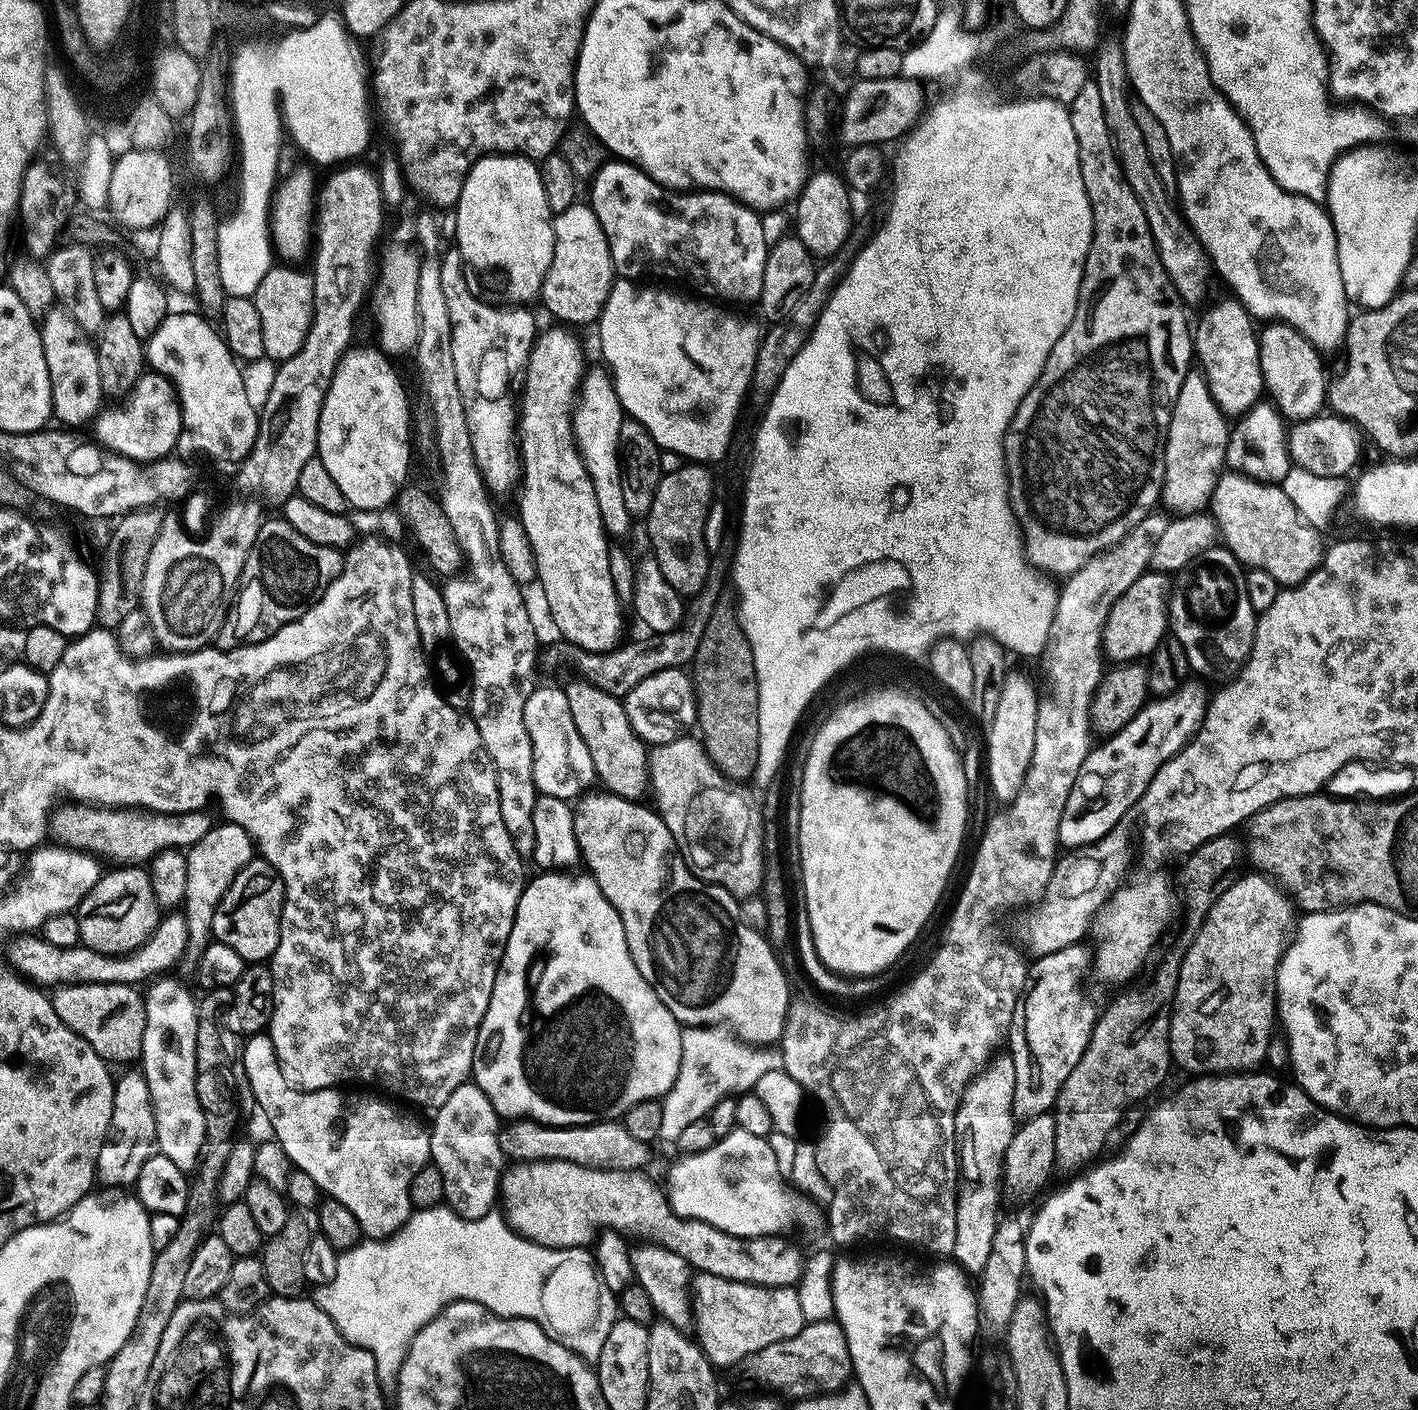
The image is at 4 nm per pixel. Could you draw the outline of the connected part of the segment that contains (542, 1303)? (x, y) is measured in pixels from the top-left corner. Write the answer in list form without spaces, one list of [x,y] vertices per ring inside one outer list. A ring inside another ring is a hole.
[[[447,1206],[413,1211],[407,1222],[385,1241],[364,1238],[361,1239],[360,1243],[353,1244],[351,1248],[343,1249],[336,1257],[336,1276],[330,1278],[330,1282],[319,1285],[315,1292],[314,1299],[317,1306],[326,1310],[326,1314],[330,1314],[330,1318],[338,1326],[340,1333],[350,1343],[357,1344],[359,1348],[364,1348],[370,1354],[374,1354],[376,1373],[381,1385],[384,1386],[395,1385],[396,1376],[400,1372],[408,1343],[411,1342],[416,1331],[426,1322],[434,1319],[447,1304],[454,1300],[477,1300],[483,1308],[489,1308],[496,1316],[516,1316],[520,1320],[533,1320],[538,1326],[542,1326],[546,1330],[551,1329],[557,1337],[568,1338],[564,1336],[580,1336],[583,1332],[590,1331],[599,1322],[600,1299],[606,1296],[604,1283],[600,1281],[600,1273],[596,1271],[593,1253],[587,1247],[547,1248],[534,1243],[532,1240],[527,1240],[525,1236],[515,1232],[512,1225],[506,1222],[505,1217],[499,1211],[491,1210],[477,1220],[467,1220]]]

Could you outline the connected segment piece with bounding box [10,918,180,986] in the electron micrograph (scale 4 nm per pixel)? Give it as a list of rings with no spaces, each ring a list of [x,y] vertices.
[[[168,918],[161,919],[160,927],[153,932],[152,939],[131,958],[107,956],[83,946],[59,948],[36,934],[24,934],[11,944],[10,963],[21,976],[37,985],[52,984],[118,984],[135,981],[139,968],[168,968],[180,956],[180,936],[176,924]]]

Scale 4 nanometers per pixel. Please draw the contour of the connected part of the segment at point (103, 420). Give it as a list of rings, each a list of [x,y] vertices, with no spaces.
[[[151,370],[145,371],[122,402],[113,404],[116,405],[105,407],[94,421],[95,443],[109,453],[135,462],[155,462],[173,455],[182,427],[180,401],[176,398],[176,389],[166,377]]]

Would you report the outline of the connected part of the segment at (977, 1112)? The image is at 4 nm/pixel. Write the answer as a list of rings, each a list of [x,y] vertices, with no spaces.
[[[1003,1054],[1004,1056],[997,1055],[995,1059],[991,1061],[988,1067],[985,1067],[984,1071],[979,1075],[972,1077],[970,1083],[966,1086],[966,1090],[962,1094],[960,1099],[960,1105],[956,1111],[956,1143],[958,1145],[958,1191],[956,1193],[956,1229],[954,1230],[954,1248],[952,1256],[955,1263],[959,1264],[965,1273],[980,1274],[983,1270],[983,1266],[986,1265],[986,1260],[990,1255],[990,1246],[993,1245],[994,1232],[996,1230],[998,1217],[1002,1212],[1002,1205],[1000,1200],[1000,1187],[1001,1181],[1005,1179],[1006,1173],[1006,1158],[1007,1158],[1007,1146],[1010,1144],[1010,1140],[1014,1138],[1014,1134],[1018,1127],[1018,1117],[1015,1112],[1012,1111],[1014,1106],[1014,1062],[1011,1055]]]

